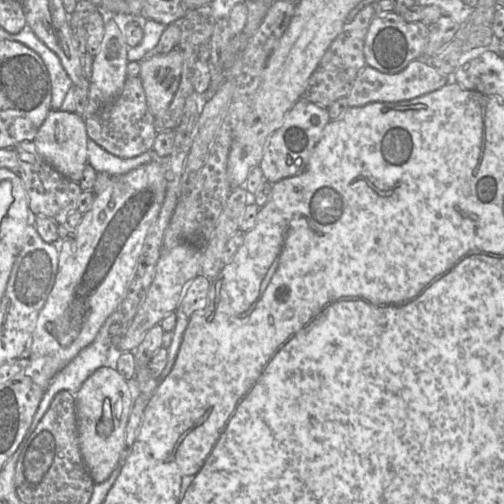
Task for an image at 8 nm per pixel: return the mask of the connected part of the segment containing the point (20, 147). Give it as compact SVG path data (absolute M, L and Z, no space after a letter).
M23 141L14 148L19 160L19 176L27 192L30 211L35 216L46 216L57 224L63 223L77 210L78 199L82 192L79 182L69 180L48 164L38 153L34 141Z

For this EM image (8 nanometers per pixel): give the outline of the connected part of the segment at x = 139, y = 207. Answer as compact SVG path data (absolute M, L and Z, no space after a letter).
M154 160L147 164L141 165L124 175L111 176L110 184L95 197L91 208L85 214L83 214L83 217L73 235L67 239L59 240L59 261L56 280L44 307L39 313L37 324L29 343L27 352L29 358L61 357L62 361L71 361L85 347L89 346L94 341L106 319L116 310L119 310L121 303L125 298L127 288L135 272L135 268L137 266L138 259L141 254L149 228L159 215L162 203L166 195L166 187L167 181L164 175L164 167L162 165L162 161L160 160Z

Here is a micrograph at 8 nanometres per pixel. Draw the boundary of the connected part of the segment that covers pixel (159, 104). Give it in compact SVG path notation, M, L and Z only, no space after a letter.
M178 48L167 54L154 54L140 62L147 104L153 116L162 114L178 89L182 72L182 55Z

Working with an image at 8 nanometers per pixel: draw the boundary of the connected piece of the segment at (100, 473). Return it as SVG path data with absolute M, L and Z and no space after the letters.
M100 367L81 386L76 397L79 448L95 484L109 478L126 448L126 427L137 393L134 381L127 381L117 369Z

